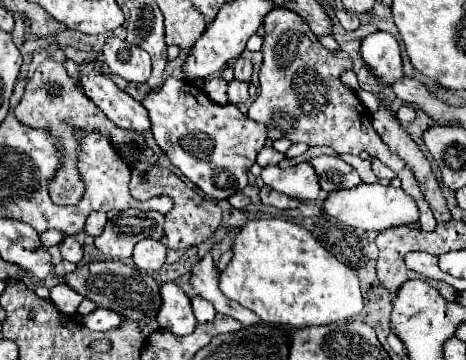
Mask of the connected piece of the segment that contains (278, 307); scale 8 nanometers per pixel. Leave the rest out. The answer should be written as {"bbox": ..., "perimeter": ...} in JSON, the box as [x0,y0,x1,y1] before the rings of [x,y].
{"bbox":[219,218,363,328],"perimeter":[[[263,218],[247,222],[233,238],[233,258],[219,274],[221,292],[237,300],[241,306],[253,310],[263,322],[287,324],[295,328],[333,324],[347,320],[363,310],[363,296],[359,290],[359,278],[349,266],[343,266],[331,252],[327,252],[309,230],[283,218]]]}

